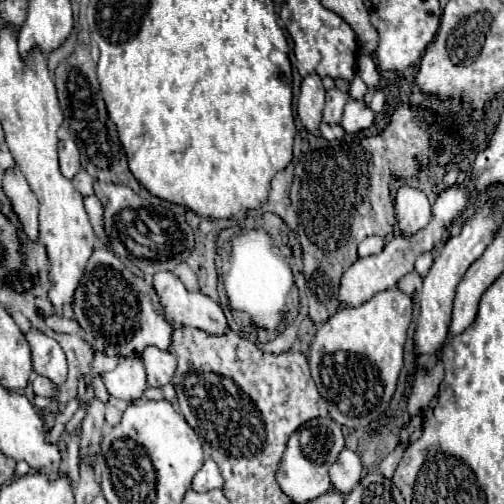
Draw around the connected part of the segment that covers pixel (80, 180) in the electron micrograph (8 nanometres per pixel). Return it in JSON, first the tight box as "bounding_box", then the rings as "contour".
{"bounding_box":[73,170,95,196],"contour":[[[81,170],[77,176],[75,176],[75,180],[73,180],[73,184],[75,184],[75,188],[83,194],[83,196],[93,196],[95,192],[93,192],[93,184],[95,184],[95,178],[91,178],[85,170]]]}

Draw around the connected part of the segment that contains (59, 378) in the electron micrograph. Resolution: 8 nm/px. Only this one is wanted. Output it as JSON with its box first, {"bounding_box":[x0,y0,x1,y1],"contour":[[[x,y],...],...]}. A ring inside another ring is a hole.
{"bounding_box":[25,330,67,388],"contour":[[[37,330],[27,332],[25,338],[33,350],[35,374],[49,378],[53,382],[53,386],[57,386],[57,388],[63,386],[67,380],[67,360],[65,360],[61,346],[53,338],[49,338]]]}

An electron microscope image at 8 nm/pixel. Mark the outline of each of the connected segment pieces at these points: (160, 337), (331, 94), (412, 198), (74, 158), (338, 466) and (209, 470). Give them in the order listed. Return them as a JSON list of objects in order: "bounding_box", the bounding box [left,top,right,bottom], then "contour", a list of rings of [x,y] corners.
[{"bounding_box":[73,248,173,358],"contour":[[[97,248],[85,268],[83,280],[79,282],[75,296],[73,296],[73,320],[81,326],[81,330],[91,338],[91,348],[95,352],[103,352],[105,356],[123,356],[123,358],[137,358],[143,354],[147,346],[157,346],[159,350],[171,350],[173,346],[173,324],[167,320],[163,306],[155,288],[141,276],[135,276],[123,262],[109,250]]]},{"bounding_box":[323,88,349,124],"contour":[[[337,88],[327,90],[327,102],[325,102],[325,110],[323,110],[323,122],[325,124],[339,124],[347,100],[349,100],[349,96],[343,94],[341,90],[337,90]]]},{"bounding_box":[395,186,431,238],"contour":[[[413,186],[399,188],[395,196],[395,212],[399,222],[399,232],[407,238],[415,236],[431,220],[431,204],[427,196]]]},{"bounding_box":[59,140,81,180],"contour":[[[65,140],[59,144],[59,164],[61,164],[61,172],[67,180],[73,180],[73,176],[81,170],[79,150],[73,140]]]},{"bounding_box":[329,448,363,494],"contour":[[[343,448],[341,454],[337,456],[337,460],[333,462],[333,466],[329,468],[331,484],[333,484],[339,492],[347,494],[347,492],[351,492],[351,490],[359,484],[359,480],[361,480],[361,470],[363,470],[363,466],[361,466],[359,456],[357,456],[353,450]]]},{"bounding_box":[191,458,223,492],"contour":[[[207,458],[205,464],[203,464],[203,468],[195,474],[191,488],[195,492],[207,492],[207,490],[223,488],[223,476],[221,476],[217,464],[211,458]]]}]

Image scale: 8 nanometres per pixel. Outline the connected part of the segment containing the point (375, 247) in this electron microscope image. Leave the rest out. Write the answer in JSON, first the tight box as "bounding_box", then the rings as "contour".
{"bounding_box":[359,236,383,258],"contour":[[[369,236],[365,238],[361,244],[359,244],[359,256],[365,258],[365,256],[373,256],[373,254],[379,254],[383,250],[383,238],[379,236]]]}

